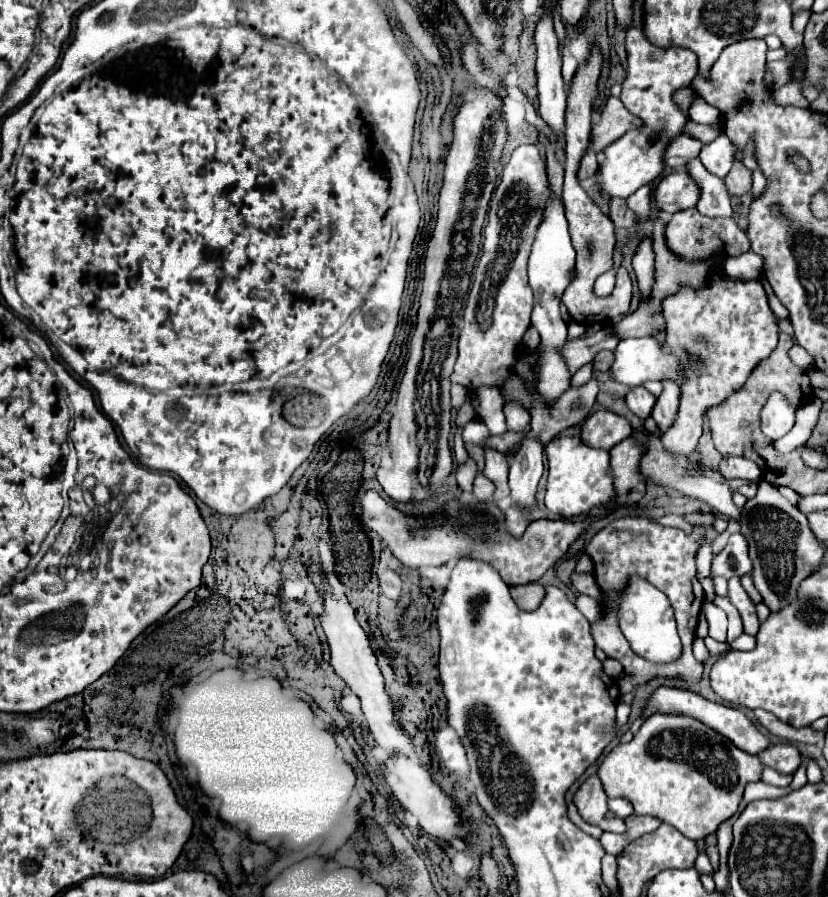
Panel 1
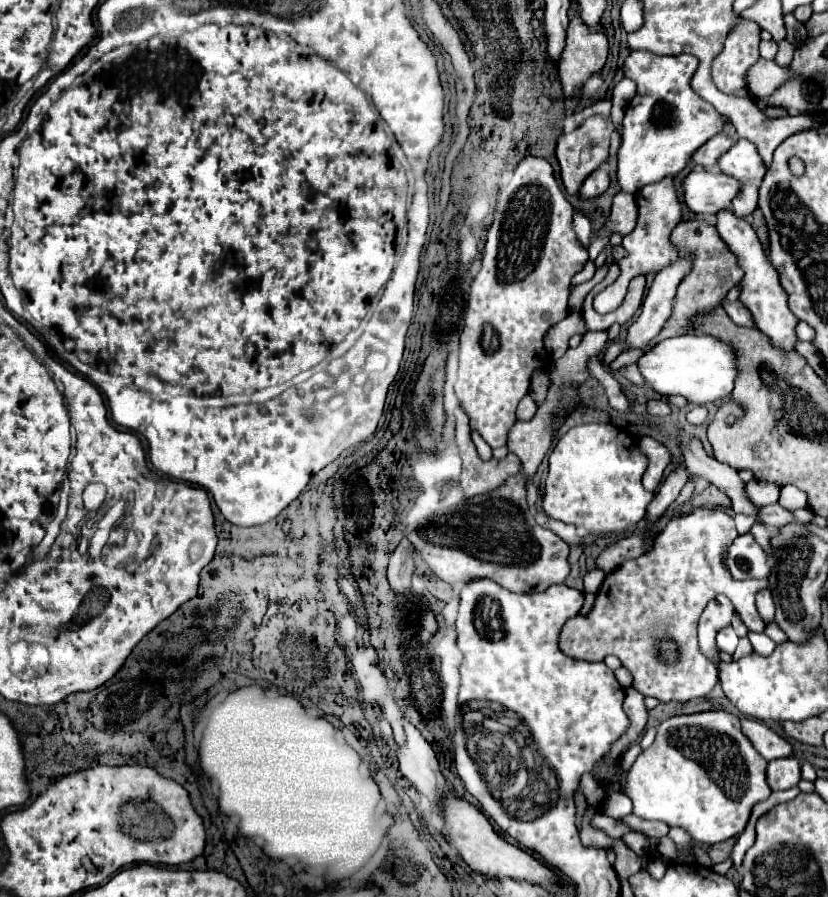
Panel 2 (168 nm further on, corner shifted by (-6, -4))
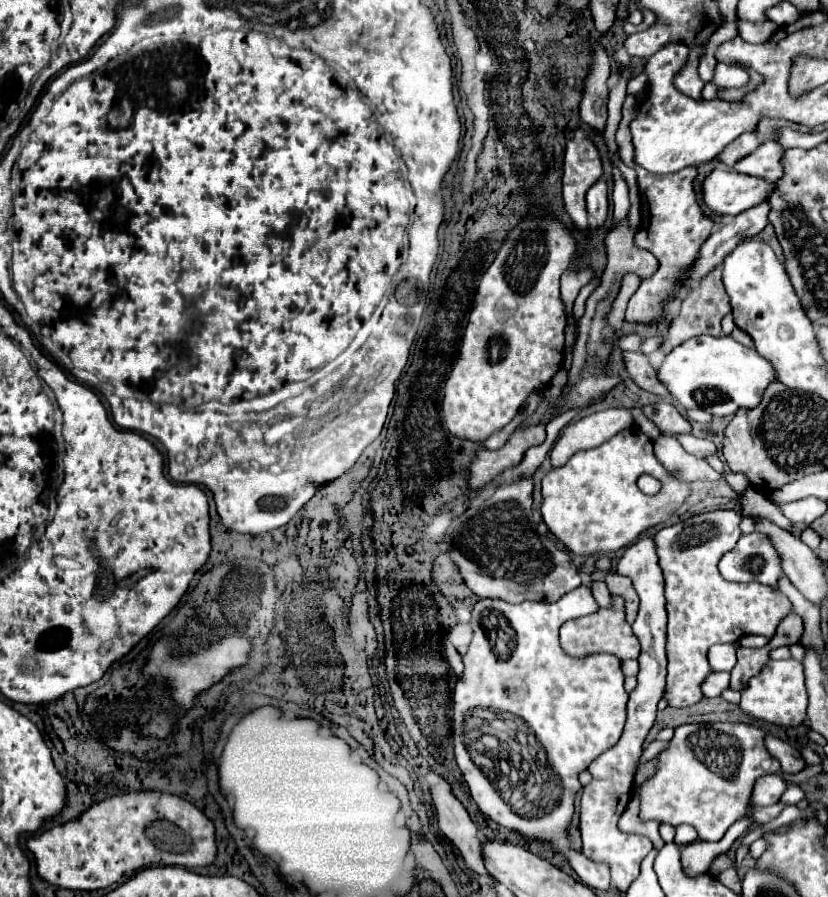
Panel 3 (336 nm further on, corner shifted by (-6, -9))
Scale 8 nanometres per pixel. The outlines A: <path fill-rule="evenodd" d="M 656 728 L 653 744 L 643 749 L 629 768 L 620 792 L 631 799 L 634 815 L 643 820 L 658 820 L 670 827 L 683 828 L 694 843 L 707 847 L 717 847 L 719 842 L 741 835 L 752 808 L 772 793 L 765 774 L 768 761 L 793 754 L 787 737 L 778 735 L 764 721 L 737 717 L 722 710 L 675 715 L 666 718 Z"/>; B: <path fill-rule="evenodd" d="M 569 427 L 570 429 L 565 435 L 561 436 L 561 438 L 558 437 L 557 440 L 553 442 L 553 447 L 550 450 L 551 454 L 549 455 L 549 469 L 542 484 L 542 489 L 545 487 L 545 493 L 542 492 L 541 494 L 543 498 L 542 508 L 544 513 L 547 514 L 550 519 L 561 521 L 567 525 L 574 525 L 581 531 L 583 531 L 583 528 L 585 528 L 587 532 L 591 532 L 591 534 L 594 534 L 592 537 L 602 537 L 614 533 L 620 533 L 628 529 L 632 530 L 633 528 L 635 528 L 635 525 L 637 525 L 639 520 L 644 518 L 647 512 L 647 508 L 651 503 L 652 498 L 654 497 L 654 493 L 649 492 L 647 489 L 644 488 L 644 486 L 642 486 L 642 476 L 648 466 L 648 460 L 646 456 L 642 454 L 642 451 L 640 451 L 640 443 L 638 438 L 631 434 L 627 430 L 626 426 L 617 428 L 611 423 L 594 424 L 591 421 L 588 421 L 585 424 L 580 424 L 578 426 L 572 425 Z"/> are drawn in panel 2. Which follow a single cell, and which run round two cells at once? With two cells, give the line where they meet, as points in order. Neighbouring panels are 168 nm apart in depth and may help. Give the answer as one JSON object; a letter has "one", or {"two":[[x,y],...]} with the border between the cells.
{"A":{"two":[[740,717],[739,727],[743,735],[752,747],[767,761]]},"B":"one"}

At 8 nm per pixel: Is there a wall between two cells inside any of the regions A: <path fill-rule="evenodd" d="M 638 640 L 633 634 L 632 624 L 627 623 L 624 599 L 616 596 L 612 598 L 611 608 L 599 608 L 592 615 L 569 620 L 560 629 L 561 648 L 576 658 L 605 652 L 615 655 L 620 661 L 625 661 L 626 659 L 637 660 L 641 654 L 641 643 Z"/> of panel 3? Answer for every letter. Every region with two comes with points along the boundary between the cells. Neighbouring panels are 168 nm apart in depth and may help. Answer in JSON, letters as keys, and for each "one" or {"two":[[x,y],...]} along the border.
{"A":"one"}

